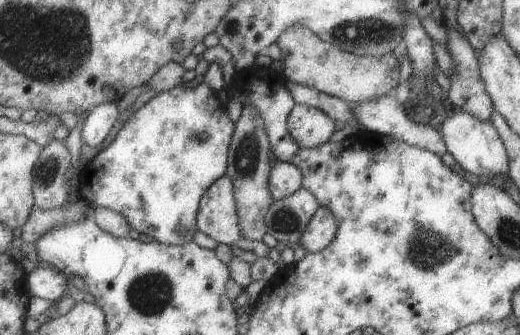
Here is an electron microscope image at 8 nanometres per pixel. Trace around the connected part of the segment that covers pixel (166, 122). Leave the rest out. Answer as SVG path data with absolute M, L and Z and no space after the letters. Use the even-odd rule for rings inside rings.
M202 82L194 88L184 89L180 84L149 95L138 102L107 147L90 153L86 168L80 176L78 198L86 202L87 208L101 207L118 212L130 228L150 235L161 244L181 246L190 242L198 230L195 217L204 190L225 174L233 127L225 105L218 101L214 90ZM178 226L184 227L184 232L179 235L176 233Z

